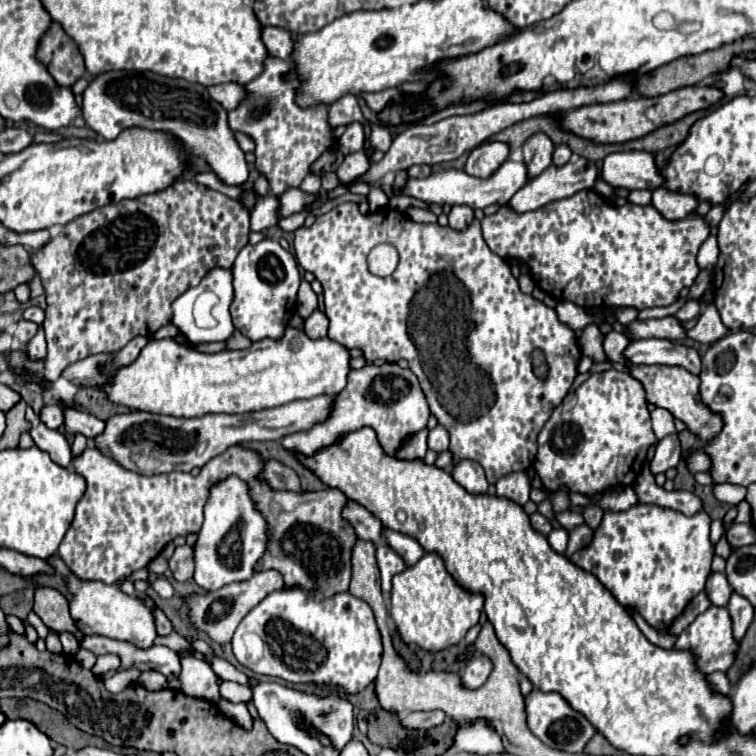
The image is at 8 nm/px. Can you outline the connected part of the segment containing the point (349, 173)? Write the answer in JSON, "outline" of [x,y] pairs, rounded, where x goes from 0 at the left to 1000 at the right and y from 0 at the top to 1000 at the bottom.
{"outline":[[[478,197],[478,200],[464,202],[464,205],[459,205],[459,208],[454,210],[454,216],[451,216],[448,224],[446,224],[446,234],[448,234],[451,242],[459,245],[459,242],[480,234],[480,231],[488,226],[488,218],[491,218],[491,216],[488,216],[488,210],[485,210],[485,202],[483,202],[483,197]]]}

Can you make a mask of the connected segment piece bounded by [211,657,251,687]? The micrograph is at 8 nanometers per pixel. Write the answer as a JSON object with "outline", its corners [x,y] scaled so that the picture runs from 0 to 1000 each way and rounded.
{"outline":[[[284,869],[282,877],[279,877],[279,882],[282,882],[282,888],[284,888],[292,898],[298,898],[298,901],[311,901],[311,903],[316,903],[316,906],[332,909],[332,906],[329,906],[329,896],[327,896],[324,890],[313,888],[303,874]]]}

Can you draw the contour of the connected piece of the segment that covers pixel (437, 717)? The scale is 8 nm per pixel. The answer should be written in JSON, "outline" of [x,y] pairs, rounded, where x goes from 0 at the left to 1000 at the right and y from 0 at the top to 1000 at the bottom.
{"outline":[[[581,938],[573,940],[546,940],[536,951],[530,951],[530,959],[538,964],[570,964],[583,959],[589,951],[589,943]]]}

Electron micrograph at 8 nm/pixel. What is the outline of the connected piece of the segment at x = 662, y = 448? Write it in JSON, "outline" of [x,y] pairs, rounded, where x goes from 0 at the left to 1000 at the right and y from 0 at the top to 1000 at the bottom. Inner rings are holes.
{"outline":[[[890,573],[890,575],[882,575],[877,578],[869,591],[866,591],[866,602],[858,612],[858,620],[864,628],[869,626],[880,626],[882,620],[888,618],[896,618],[901,610],[901,586],[898,586],[898,578]],[[872,604],[874,604],[874,615],[872,615]]]}

